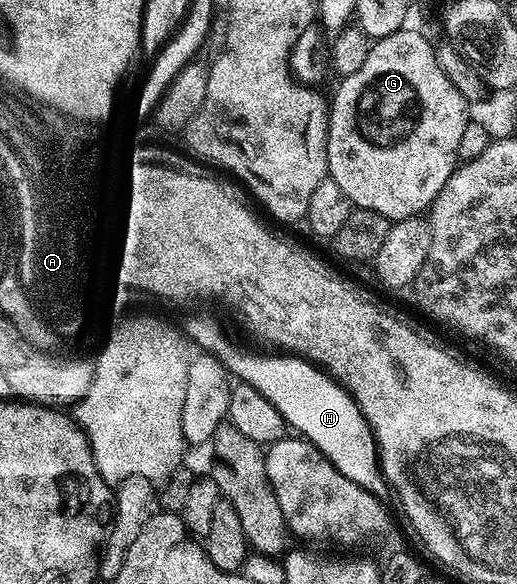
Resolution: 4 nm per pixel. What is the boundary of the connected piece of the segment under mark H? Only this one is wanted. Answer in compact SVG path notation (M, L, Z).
M199 316L189 319L186 324L183 324L183 330L196 347L197 345L201 347L198 349L223 362L225 368L228 369L234 379L237 379L240 383L254 386L259 393L263 394L279 410L286 423L292 429L295 427L296 430L294 431L296 433L299 433L303 438L315 444L343 476L347 476L349 480L353 480L353 482L361 485L380 500L386 499L385 496L387 494L390 495L390 485L380 467L377 443L369 424L365 420L365 416L359 410L357 403L354 402L349 392L345 388L342 388L327 372L318 368L312 361L308 361L304 357L296 357L292 354L261 356L245 352L243 349L235 346L225 336L220 324L209 316Z

